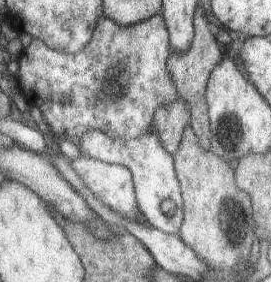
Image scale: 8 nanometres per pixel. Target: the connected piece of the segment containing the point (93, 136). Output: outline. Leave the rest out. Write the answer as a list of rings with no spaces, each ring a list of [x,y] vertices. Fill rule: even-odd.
[[[154,127],[150,134],[142,138],[124,140],[108,135],[104,130],[94,129],[85,133],[78,142],[82,156],[90,156],[109,164],[122,164],[132,168],[137,181],[138,197],[147,219],[155,227],[162,228],[171,234],[180,234],[187,214],[183,183],[180,181],[177,168],[177,156],[164,143],[161,133]],[[166,199],[172,199],[178,205],[174,215],[168,215],[162,205]]]

